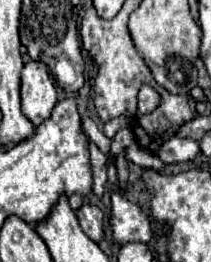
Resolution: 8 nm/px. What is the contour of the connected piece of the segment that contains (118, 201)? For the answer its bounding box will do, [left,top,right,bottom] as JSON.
[112,194,154,244]

